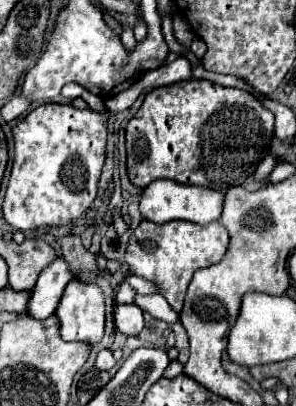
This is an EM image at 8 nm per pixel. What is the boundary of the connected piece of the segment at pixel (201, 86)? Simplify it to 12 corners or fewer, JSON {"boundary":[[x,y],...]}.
{"boundary":[[181,81],[127,123],[127,173],[227,191],[271,147],[247,91]]}

